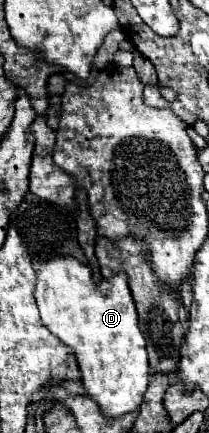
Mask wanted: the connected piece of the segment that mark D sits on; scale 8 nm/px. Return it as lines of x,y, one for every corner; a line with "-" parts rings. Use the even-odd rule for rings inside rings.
54,255
38,267
34,297
46,327
74,349
86,393
102,405
102,413
120,417
136,411
148,387
150,365
126,273
118,271
110,279
94,281
90,265
68,255

